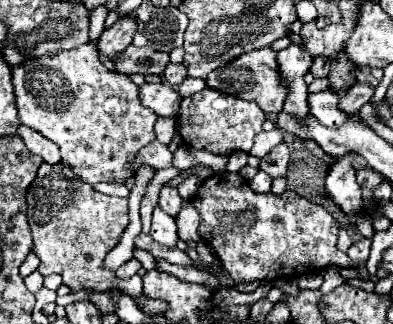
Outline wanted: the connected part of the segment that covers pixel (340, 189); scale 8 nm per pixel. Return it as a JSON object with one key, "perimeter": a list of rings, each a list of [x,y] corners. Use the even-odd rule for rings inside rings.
{"perimeter":[[[348,154],[330,168],[326,176],[326,190],[330,192],[336,206],[340,206],[346,214],[358,214],[362,210],[362,190],[356,178],[350,178],[354,172],[356,154]]]}

